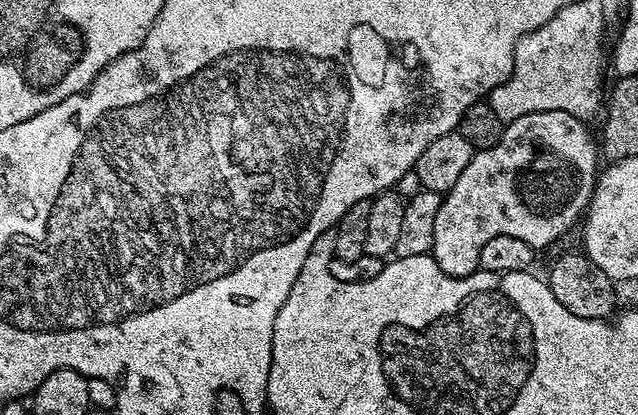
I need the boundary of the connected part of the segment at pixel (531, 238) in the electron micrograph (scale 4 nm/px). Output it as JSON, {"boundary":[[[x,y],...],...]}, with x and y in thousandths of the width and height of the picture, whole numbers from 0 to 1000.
{"boundary":[[[864,267],[864,436],[835,436],[829,446],[817,446],[817,460],[807,446],[782,455],[779,436],[779,398],[773,398],[773,378],[746,378],[740,371],[735,398],[723,414],[723,427],[710,455],[694,470],[694,492],[685,508],[685,535],[679,542],[679,590],[674,612],[680,614],[685,639],[699,663],[729,667],[751,651],[754,600],[760,600],[773,571],[817,571],[831,595],[850,600],[879,573],[895,545],[915,525],[926,494],[933,463],[936,424],[942,412],[942,373],[936,345],[926,337],[920,318],[922,299],[915,289],[898,282],[884,267]]]}

